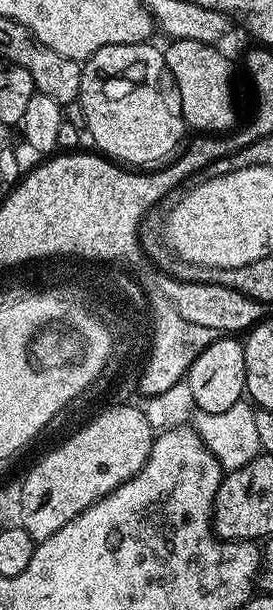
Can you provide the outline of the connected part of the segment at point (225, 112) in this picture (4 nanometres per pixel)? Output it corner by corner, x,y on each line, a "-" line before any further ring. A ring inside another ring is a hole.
176,39
168,42
168,47
162,52
162,62
167,62
167,67
171,70
171,75
175,78
175,87
179,90
179,107
178,110
181,112
181,118
188,128
191,127
195,130
195,133
227,133
236,126
235,123
235,103
231,100
231,63
222,55
218,50
218,46
209,43
198,43
197,41
189,41
188,39

